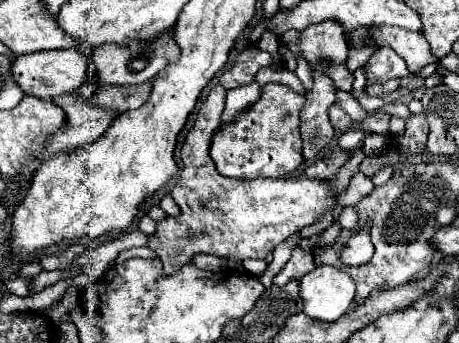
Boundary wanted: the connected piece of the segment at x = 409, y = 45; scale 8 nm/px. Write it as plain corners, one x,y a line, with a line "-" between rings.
381,25
381,27
361,27
355,33
351,33
347,37
347,41
351,45
357,45
359,39
363,39
367,33
373,33
373,37
377,39
379,47
393,47
395,53
405,59
405,63
409,65
411,73
419,73
423,67
427,67
429,63
439,63
439,59
433,57
429,43
425,41
423,33
417,31
405,31
401,27
389,27
389,25

